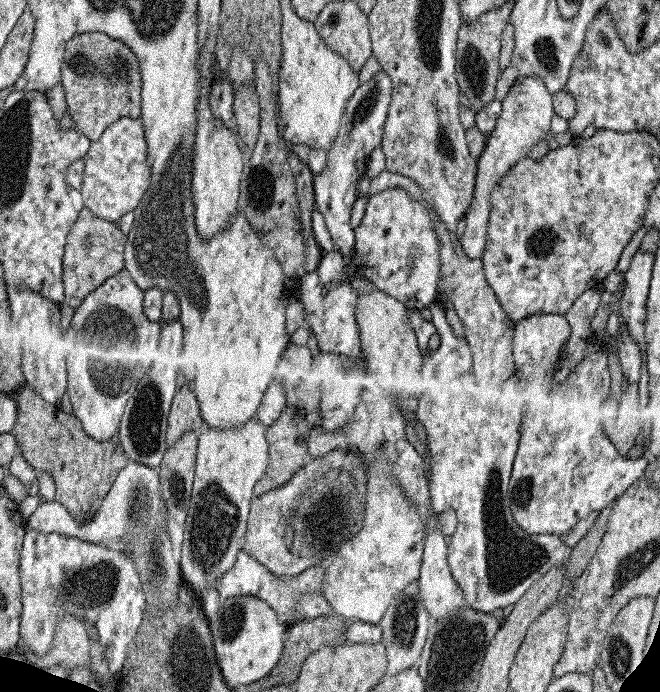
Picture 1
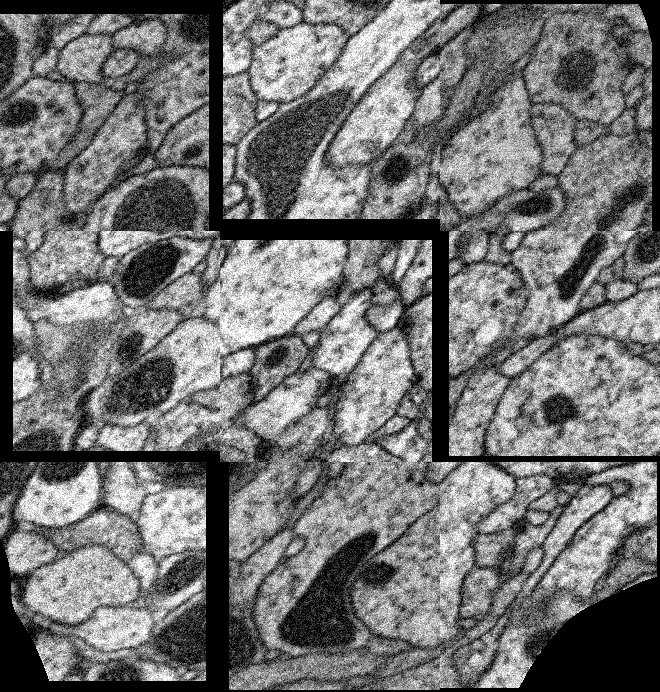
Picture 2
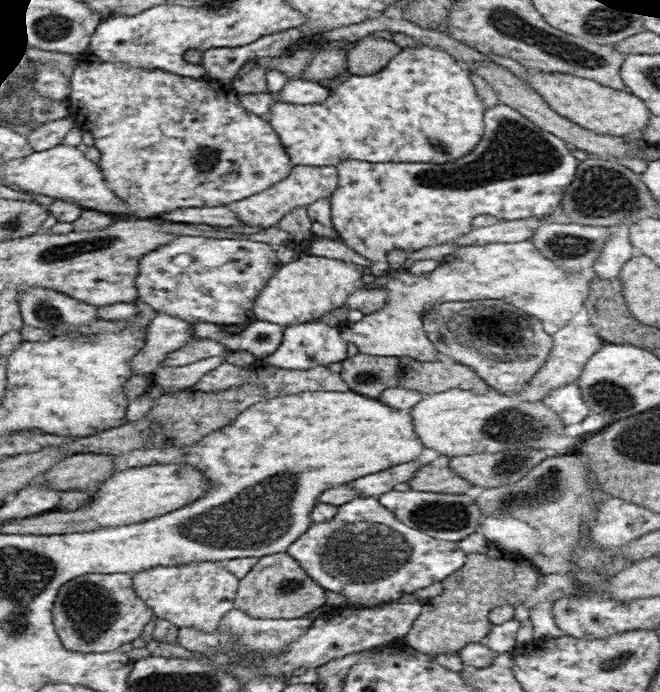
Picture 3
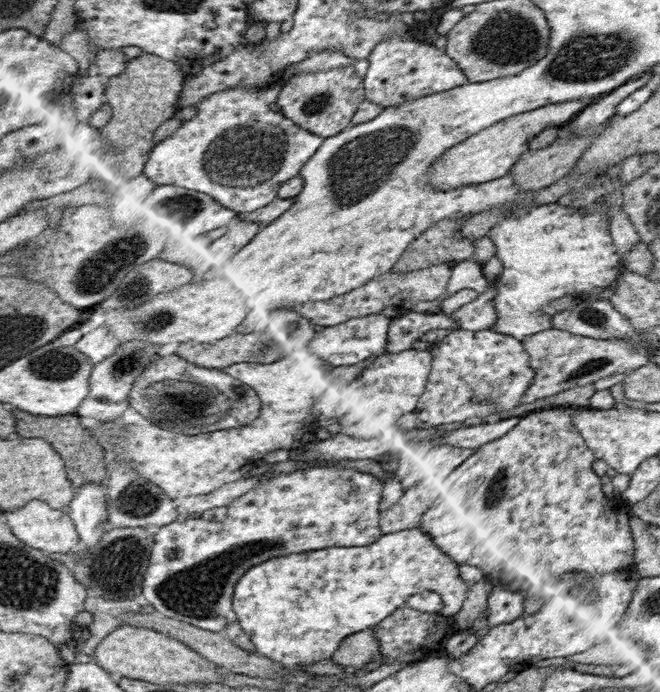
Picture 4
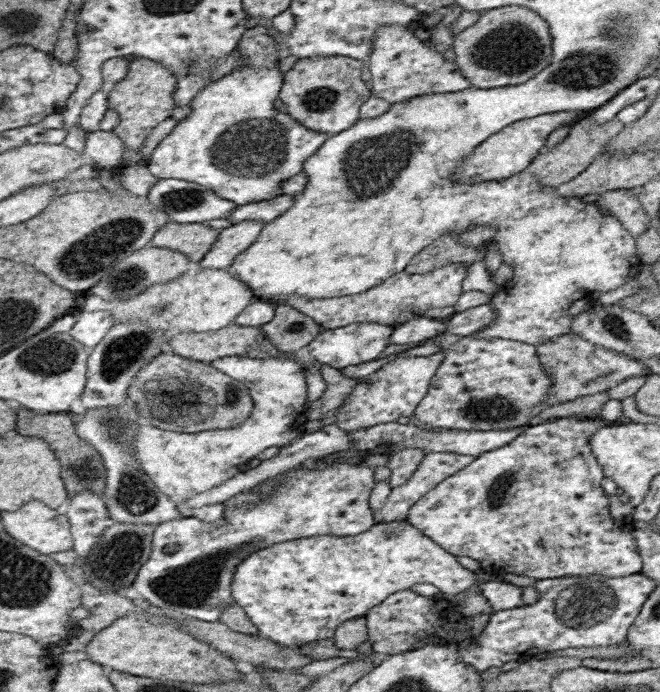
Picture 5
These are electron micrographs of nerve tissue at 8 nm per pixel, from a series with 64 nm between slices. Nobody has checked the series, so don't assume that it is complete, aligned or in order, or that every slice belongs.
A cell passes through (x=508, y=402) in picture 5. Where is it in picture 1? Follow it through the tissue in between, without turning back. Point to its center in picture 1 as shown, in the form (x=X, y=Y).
(x=395, y=250)

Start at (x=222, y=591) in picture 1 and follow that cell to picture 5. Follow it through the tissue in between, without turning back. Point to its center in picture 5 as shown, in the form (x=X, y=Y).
(x=93, y=326)

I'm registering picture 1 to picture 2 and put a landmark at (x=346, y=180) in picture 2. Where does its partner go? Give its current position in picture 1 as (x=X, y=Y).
(x=232, y=222)

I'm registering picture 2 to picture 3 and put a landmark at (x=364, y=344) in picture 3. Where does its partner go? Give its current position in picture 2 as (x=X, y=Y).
(x=300, y=382)

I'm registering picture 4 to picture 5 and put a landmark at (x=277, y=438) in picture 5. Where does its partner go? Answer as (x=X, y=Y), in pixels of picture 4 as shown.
(x=292, y=441)

